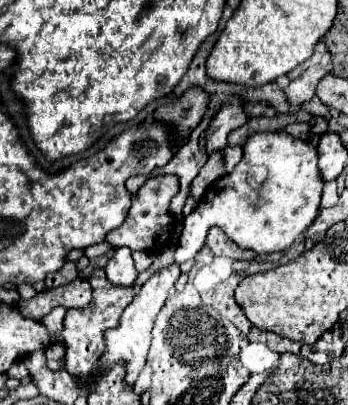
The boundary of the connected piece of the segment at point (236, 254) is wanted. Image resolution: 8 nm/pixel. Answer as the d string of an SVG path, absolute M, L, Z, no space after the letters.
M210 228L206 246L212 250L214 256L228 256L232 260L254 260L256 258L252 250L238 248L238 244L234 244L220 228Z

